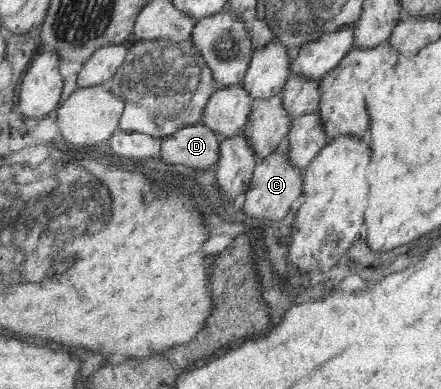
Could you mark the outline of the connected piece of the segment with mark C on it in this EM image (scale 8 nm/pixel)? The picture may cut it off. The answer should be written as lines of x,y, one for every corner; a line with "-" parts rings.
285,145
282,146
256,166
251,186
246,192
246,199
242,207
243,213
253,219
261,219
266,228
274,226
275,221
281,221
289,215
295,199
304,195
305,181
303,178
304,170
291,165
289,149

